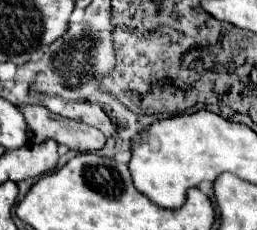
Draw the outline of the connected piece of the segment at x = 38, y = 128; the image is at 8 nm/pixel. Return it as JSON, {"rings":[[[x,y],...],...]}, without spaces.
{"rings":[[[18,105],[18,109],[28,123],[30,143],[54,139],[74,151],[94,151],[102,149],[106,143],[106,137],[96,127],[56,115],[42,105]]]}

